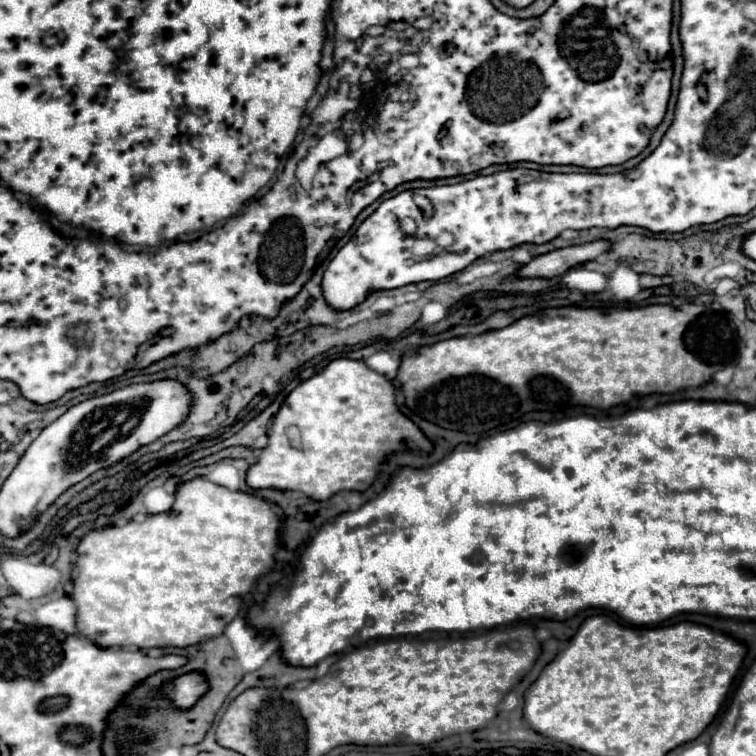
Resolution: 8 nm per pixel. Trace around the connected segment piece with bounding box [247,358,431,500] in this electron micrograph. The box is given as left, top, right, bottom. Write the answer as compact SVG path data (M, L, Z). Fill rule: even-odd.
M337 358L323 372L301 382L283 402L281 410L275 416L271 426L269 444L263 448L261 458L249 468L247 484L255 490L259 488L277 488L277 490L299 490L313 500L327 500L343 490L365 492L377 478L379 468L373 464L383 464L389 454L395 452L413 452L427 454L431 452L431 440L419 432L419 426L405 416L395 402L395 386L389 378L377 374L361 360ZM289 428L299 428L299 450L289 440Z

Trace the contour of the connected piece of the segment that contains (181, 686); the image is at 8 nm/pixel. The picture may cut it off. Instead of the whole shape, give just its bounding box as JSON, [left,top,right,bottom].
[165,672,207,708]

